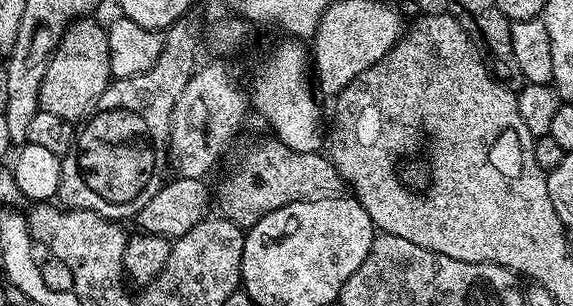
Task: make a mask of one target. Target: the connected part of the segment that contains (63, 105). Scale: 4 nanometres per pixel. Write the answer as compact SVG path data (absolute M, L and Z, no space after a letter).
M81 17L65 31L44 74L44 84L40 90L41 111L54 113L59 119L83 120L112 82L108 32L103 22L95 23L94 20L92 17Z

